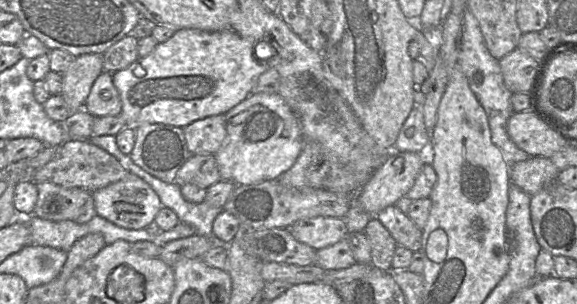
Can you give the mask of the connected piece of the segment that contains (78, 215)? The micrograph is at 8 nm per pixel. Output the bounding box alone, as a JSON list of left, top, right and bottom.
[33,182,96,224]

